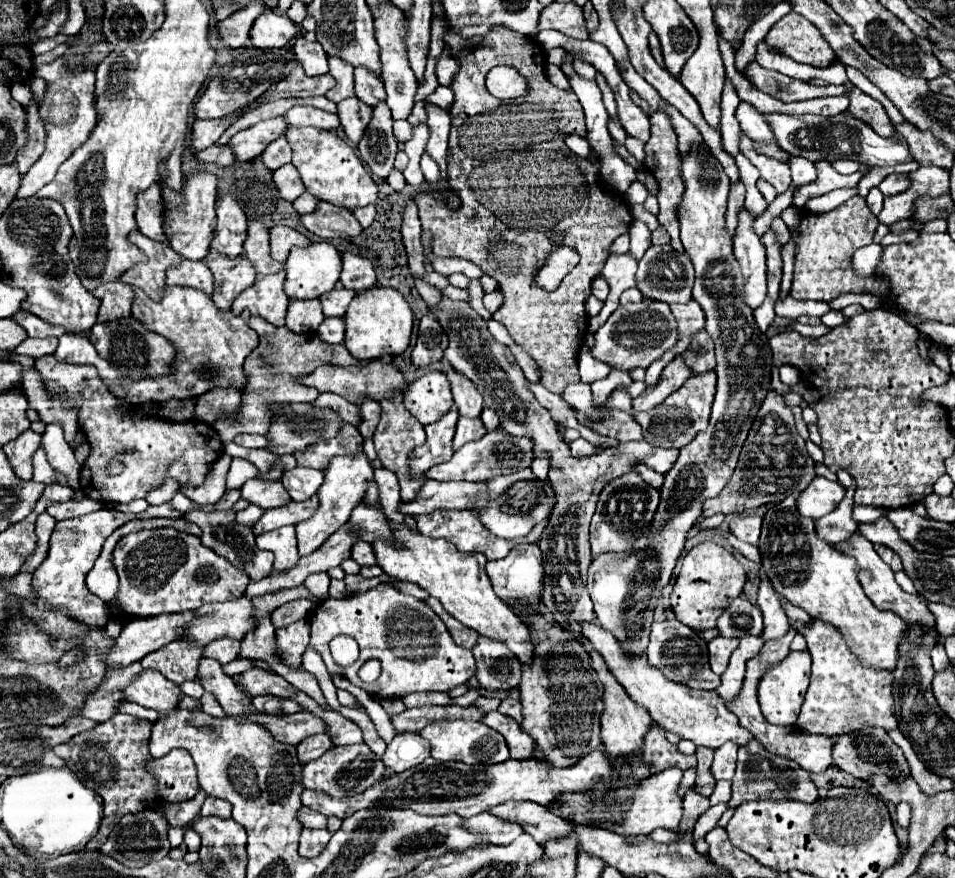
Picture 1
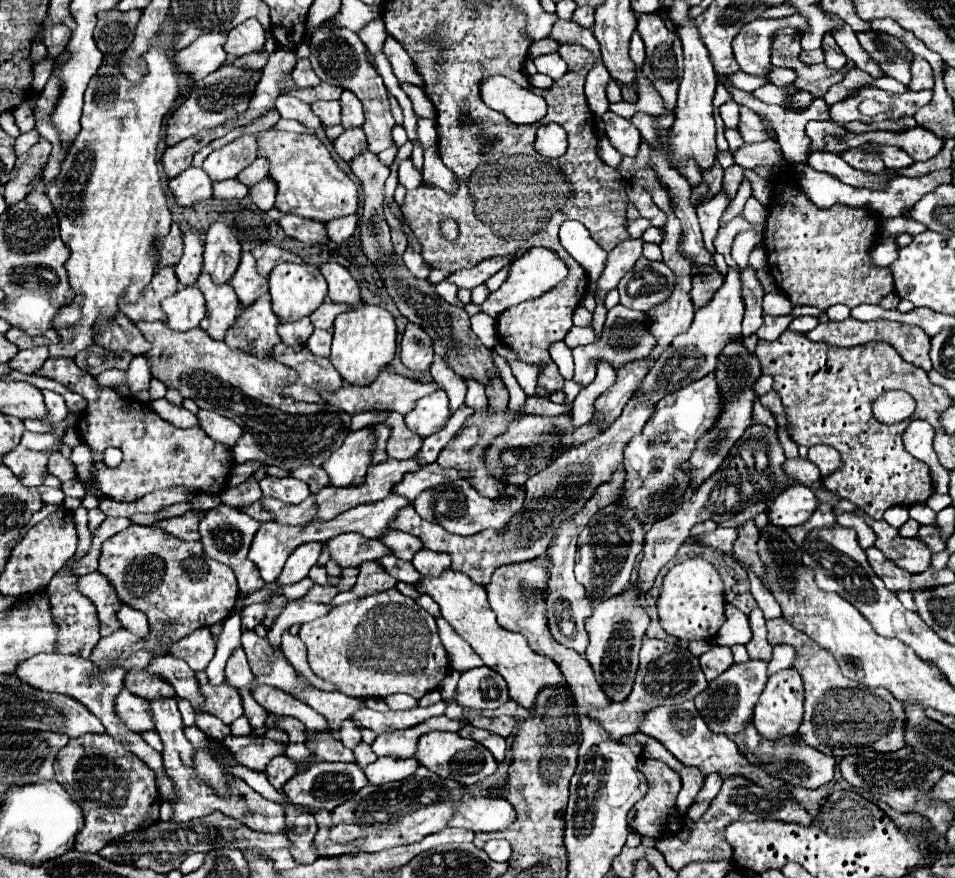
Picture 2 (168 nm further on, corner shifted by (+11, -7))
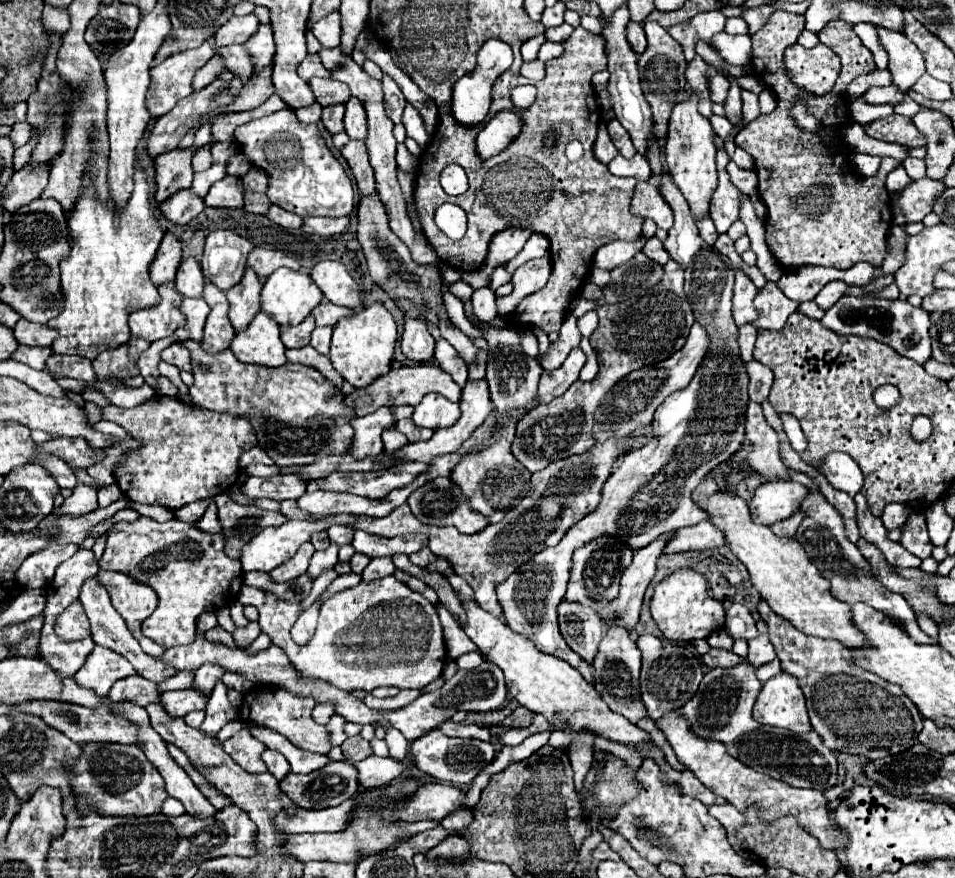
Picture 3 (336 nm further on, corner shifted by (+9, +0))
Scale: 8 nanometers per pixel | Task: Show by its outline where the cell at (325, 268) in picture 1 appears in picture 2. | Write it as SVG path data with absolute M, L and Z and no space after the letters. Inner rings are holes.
M286 262L278 264L268 276L268 284L270 284L272 310L278 314L282 322L286 320L296 322L304 316L310 316L326 298L326 282L320 270L308 264L286 264Z

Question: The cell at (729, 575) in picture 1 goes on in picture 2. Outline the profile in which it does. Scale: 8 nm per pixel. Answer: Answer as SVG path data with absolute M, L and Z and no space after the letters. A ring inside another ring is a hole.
M688 558L664 576L656 606L660 624L668 636L680 640L712 640L724 624L724 584L710 562L704 558Z

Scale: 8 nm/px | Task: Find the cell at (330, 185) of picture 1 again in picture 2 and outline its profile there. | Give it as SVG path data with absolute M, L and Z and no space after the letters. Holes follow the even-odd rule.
M264 130L258 136L258 156L268 160L270 178L278 186L276 204L280 212L296 214L300 218L328 222L356 214L358 188L338 168L330 150L314 134L294 134L280 130Z

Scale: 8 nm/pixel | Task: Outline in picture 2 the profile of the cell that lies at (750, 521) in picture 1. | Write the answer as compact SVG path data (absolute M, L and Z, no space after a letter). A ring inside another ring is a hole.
M716 528L708 534L702 534L702 536L696 536L694 542L702 544L702 546L710 546L714 550L720 550L720 552L726 552L730 554L732 552L732 544L736 540L736 528Z

